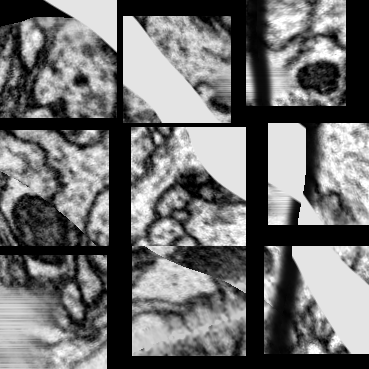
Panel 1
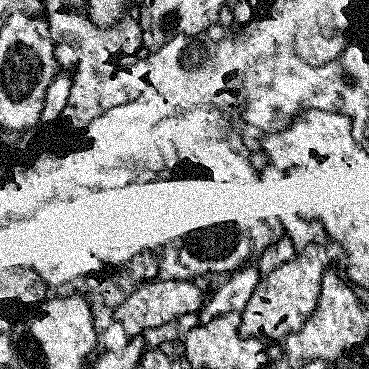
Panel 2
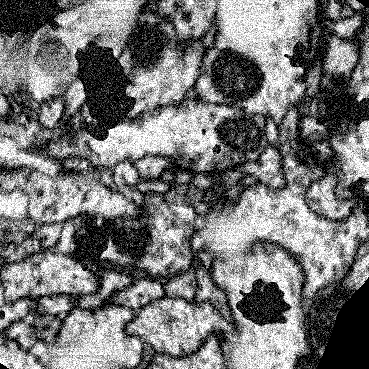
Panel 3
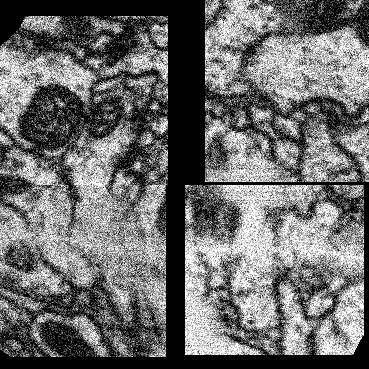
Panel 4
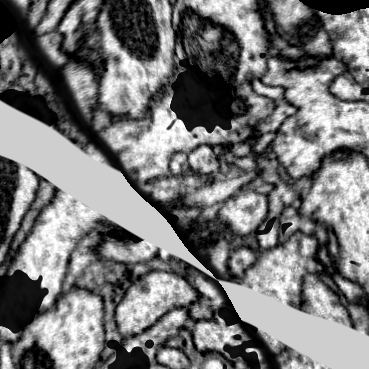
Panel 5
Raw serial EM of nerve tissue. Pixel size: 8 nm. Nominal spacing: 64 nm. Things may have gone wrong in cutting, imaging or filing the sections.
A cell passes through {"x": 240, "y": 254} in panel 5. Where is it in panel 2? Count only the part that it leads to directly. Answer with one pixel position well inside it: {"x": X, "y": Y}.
{"x": 235, "y": 295}

